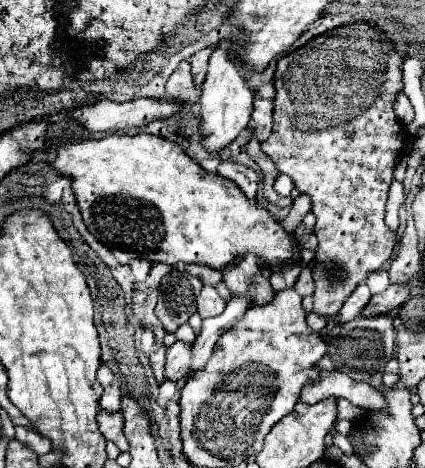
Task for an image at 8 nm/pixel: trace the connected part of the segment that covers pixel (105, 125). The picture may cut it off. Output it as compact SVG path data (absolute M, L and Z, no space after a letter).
M133 99L127 103L99 101L89 107L75 109L73 119L83 123L89 131L119 131L127 127L143 127L153 121L177 115L185 105L169 99Z

